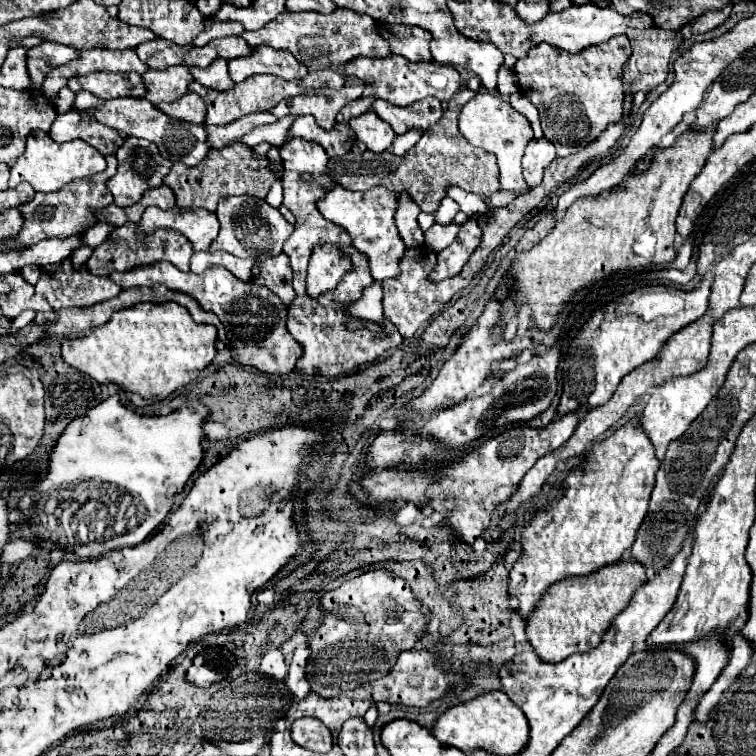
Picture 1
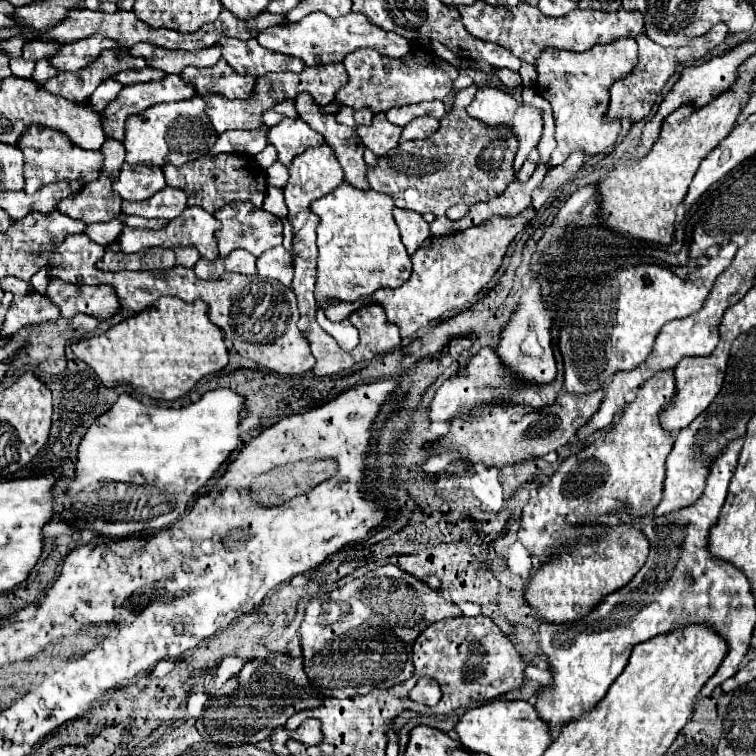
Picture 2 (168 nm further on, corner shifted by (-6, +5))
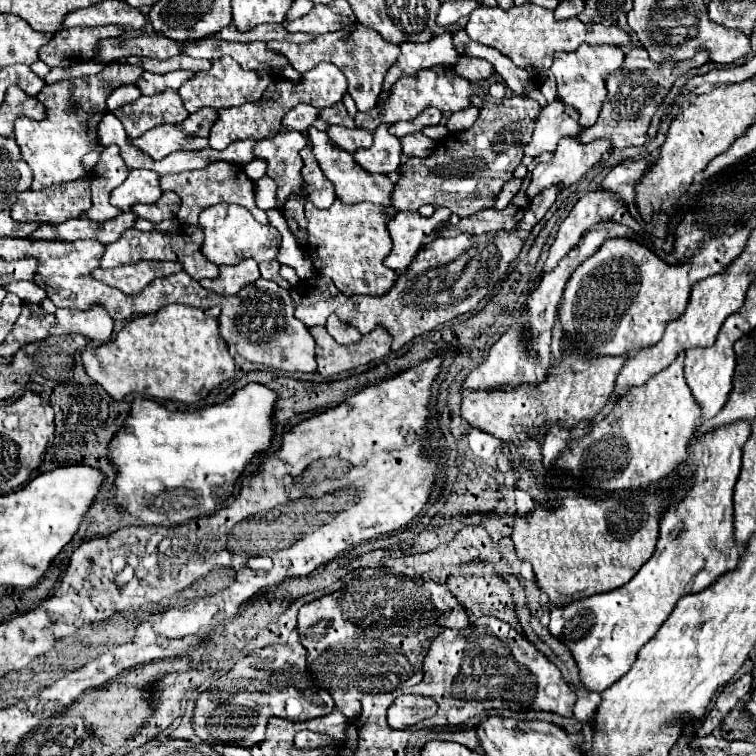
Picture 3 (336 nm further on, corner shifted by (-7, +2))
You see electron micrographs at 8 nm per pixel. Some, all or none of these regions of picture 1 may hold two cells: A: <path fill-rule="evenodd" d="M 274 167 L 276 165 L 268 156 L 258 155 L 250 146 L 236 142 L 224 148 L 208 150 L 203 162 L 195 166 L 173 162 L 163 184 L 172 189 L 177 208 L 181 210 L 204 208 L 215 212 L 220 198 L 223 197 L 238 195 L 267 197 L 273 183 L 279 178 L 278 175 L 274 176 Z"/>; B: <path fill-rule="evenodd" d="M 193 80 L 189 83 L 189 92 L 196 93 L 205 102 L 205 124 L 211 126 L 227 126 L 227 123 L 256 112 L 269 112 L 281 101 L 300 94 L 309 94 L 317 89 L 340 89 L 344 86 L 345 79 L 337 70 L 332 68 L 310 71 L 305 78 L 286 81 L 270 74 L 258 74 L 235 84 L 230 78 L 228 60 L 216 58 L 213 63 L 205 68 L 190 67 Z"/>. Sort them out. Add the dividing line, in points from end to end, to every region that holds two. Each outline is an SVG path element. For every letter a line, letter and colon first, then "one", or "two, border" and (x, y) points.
A: one
B: two, border (193, 80), (218, 90), (230, 88), (234, 83)

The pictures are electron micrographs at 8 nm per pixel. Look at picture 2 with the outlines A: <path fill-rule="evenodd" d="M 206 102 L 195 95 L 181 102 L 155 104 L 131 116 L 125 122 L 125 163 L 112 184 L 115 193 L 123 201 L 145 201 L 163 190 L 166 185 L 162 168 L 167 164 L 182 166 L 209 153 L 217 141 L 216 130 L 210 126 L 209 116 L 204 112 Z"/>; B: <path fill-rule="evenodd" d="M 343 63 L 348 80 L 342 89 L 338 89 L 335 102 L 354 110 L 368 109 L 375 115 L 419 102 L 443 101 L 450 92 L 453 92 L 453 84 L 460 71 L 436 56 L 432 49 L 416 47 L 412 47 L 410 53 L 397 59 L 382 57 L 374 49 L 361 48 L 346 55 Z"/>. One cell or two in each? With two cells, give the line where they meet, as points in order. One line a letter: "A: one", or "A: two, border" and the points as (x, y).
A: two, border (125, 163), (149, 162), (160, 169)
B: one

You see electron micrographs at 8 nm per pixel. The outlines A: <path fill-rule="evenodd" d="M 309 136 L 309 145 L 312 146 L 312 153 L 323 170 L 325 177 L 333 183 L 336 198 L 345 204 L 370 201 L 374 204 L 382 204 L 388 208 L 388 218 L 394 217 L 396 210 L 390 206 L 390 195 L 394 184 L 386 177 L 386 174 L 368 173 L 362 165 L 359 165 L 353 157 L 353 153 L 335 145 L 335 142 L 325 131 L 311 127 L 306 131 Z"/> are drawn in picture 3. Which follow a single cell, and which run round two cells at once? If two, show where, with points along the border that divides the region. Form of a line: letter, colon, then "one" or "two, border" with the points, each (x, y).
A: one

